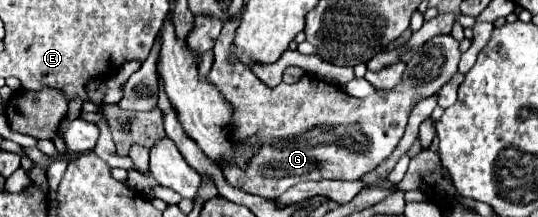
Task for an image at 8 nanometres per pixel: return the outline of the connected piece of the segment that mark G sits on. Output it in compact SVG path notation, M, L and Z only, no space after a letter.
M239 17L235 21L227 21L223 25L221 35L215 41L213 53L213 67L209 71L211 83L223 93L223 97L231 103L233 109L233 131L229 133L231 143L246 141L251 147L259 147L259 151L247 161L245 169L235 163L217 161L223 175L229 185L235 185L235 189L241 189L251 195L259 195L263 199L277 199L281 193L285 193L289 187L297 185L299 181L321 181L321 179L345 179L355 181L361 179L365 173L375 169L383 159L387 159L397 143L401 141L407 125L407 117L413 109L413 105L419 99L425 99L433 93L437 93L455 73L461 59L459 41L453 35L439 35L427 41L421 49L413 51L407 57L407 77L403 79L403 85L391 89L391 91L377 91L371 97L357 99L347 93L343 93L337 85L319 81L311 75L303 75L297 83L279 83L277 87L265 85L247 65L239 63L235 59L235 45L231 43L233 33L237 29Z

